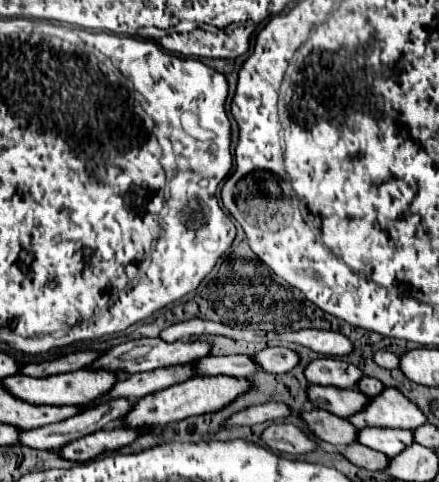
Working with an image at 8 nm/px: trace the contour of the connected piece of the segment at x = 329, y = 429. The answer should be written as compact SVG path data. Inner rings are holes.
M311 408L307 412L301 412L299 418L309 426L311 434L317 440L325 440L337 448L355 444L355 426L351 426L345 418L339 418L335 414L329 414L319 408Z

